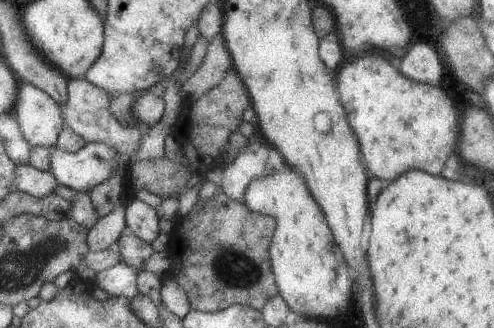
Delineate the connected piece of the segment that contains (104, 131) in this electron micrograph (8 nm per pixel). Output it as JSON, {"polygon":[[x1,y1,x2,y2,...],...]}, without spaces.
{"polygon":[[68,79,68,102,64,106,60,105,64,126,74,130,76,135,82,136,88,144,94,142,108,144,116,150,120,156,132,159,136,154,136,146,140,144,141,132,136,127,125,127,120,124,112,114,110,114,111,94,100,87,88,82,85,79]]}

